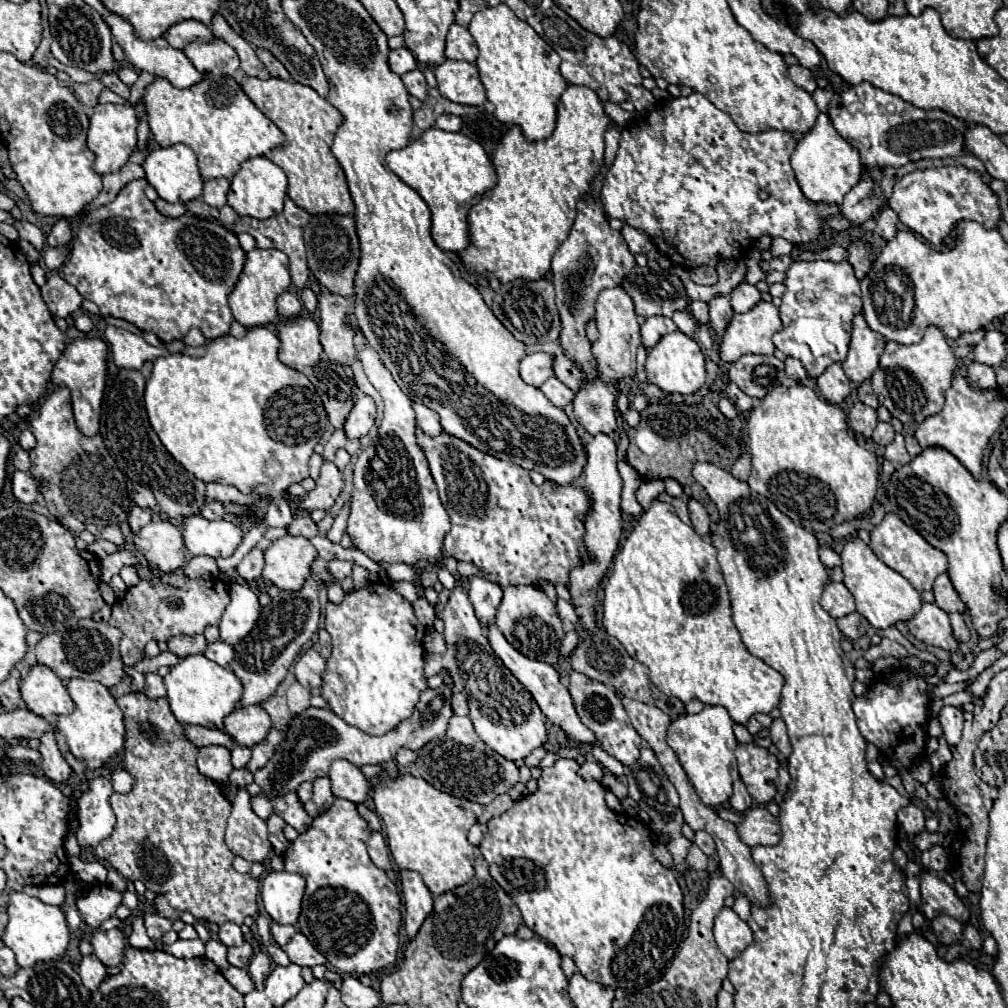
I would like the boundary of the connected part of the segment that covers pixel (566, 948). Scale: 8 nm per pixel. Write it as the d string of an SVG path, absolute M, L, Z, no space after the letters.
M558 758L554 762L554 766L544 768L542 776L538 780L538 790L534 794L526 794L520 800L514 802L514 806L510 810L506 810L502 816L492 818L486 824L486 832L484 832L484 840L480 844L480 852L484 856L484 860L490 866L490 876L504 888L504 892L516 902L516 906L522 912L524 924L536 932L548 946L556 948L562 956L568 956L574 960L578 972L588 978L594 980L598 984L604 984L612 990L632 990L632 988L640 988L644 984L652 984L652 980L658 980L664 974L664 968L670 964L672 956L678 950L678 944L682 940L682 932L684 932L684 908L682 908L682 890L672 874L672 870L664 868L654 856L652 856L652 838L648 836L646 828L634 820L628 814L616 814L612 812L606 804L604 804L604 786L600 782L586 782L580 774L580 764L576 760L566 760L566 758Z

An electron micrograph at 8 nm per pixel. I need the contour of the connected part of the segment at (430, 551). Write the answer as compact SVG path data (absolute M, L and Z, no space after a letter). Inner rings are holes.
M358 326L354 342L368 380L384 400L384 418L376 438L372 438L370 446L362 450L354 464L354 490L346 532L352 538L354 548L376 562L404 562L414 566L418 560L428 560L438 564L442 560L442 542L450 528L450 518L438 498L428 462L416 444L412 402L392 380L378 354L366 344Z

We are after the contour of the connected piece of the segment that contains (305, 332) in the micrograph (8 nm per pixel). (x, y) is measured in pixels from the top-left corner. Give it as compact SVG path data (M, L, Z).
M298 316L298 318L288 318L284 322L278 322L280 362L296 370L312 368L322 354L322 344L318 336L320 330L312 318Z

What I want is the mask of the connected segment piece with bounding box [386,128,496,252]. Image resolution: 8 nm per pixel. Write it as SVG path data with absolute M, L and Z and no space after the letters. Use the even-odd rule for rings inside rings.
M428 128L406 148L392 150L386 156L388 168L410 188L414 188L430 208L432 238L438 248L460 252L468 246L468 210L480 202L482 194L496 184L494 166L484 148L460 132Z

